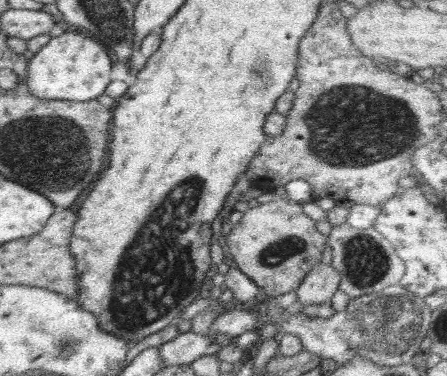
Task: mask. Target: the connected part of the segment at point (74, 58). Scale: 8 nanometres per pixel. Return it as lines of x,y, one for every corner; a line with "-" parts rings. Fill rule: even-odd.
65,32
37,51
28,61
26,85
34,97
44,100
86,102
97,100
110,83
110,68
115,58
101,43
85,33

